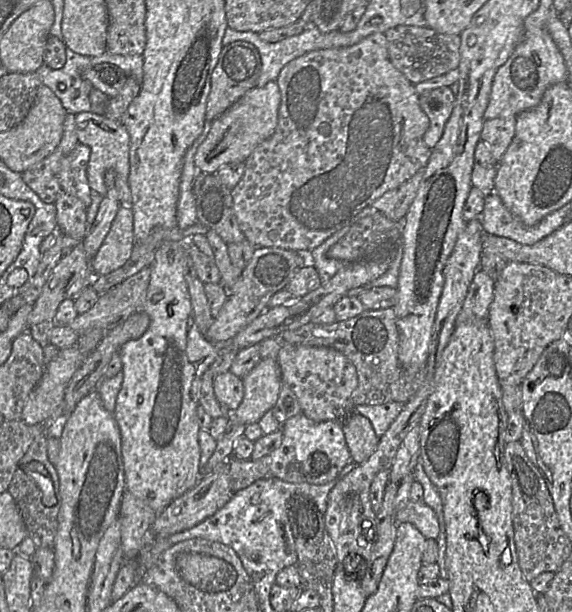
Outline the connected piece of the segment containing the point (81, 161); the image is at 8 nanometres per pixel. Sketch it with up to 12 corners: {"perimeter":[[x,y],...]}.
{"perimeter":[[78,144],[58,173],[62,190],[86,207],[93,192],[87,178],[90,151]]}

